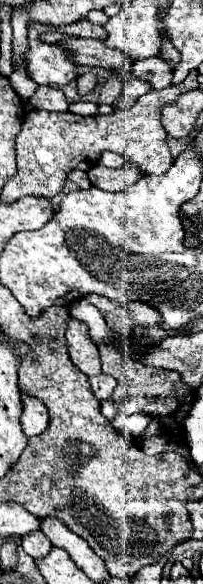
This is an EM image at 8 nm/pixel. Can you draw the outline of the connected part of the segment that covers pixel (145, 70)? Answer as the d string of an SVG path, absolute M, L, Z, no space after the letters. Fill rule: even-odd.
M146 57L144 61L134 61L132 73L144 81L150 81L154 89L168 87L172 83L172 75L174 75L172 67L162 57Z

